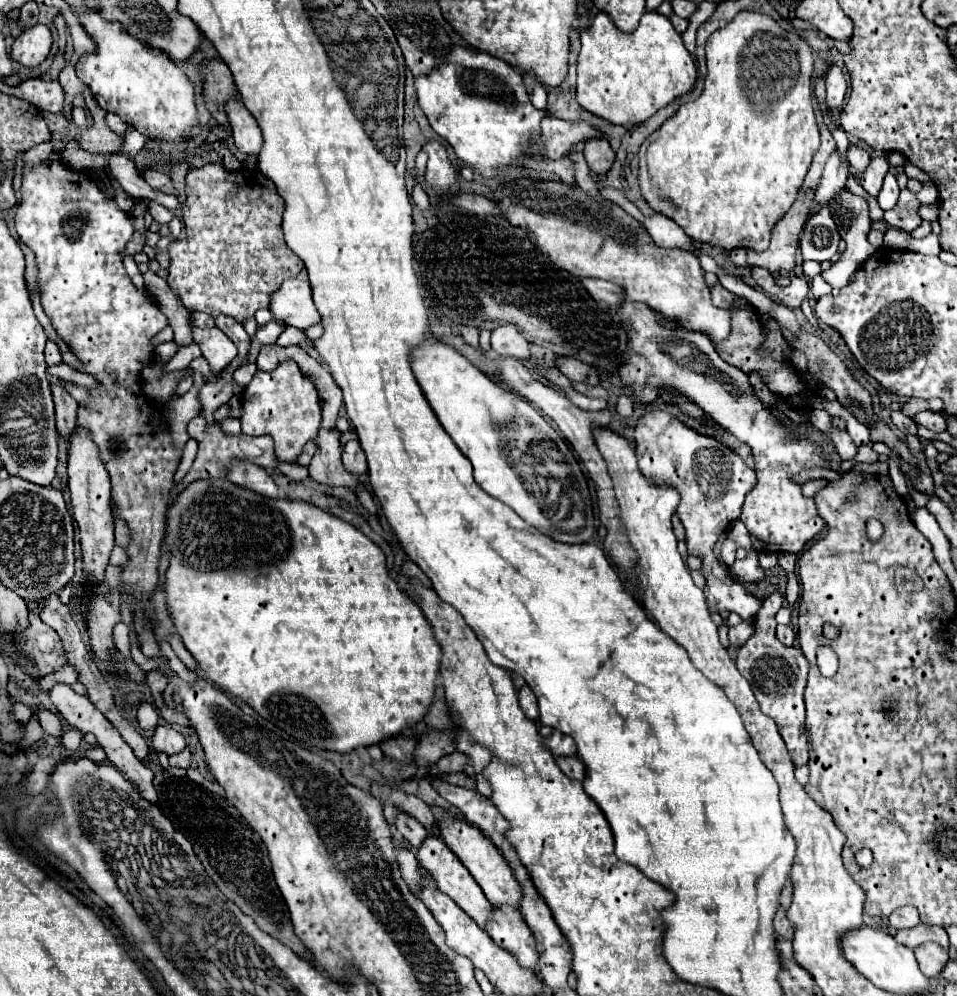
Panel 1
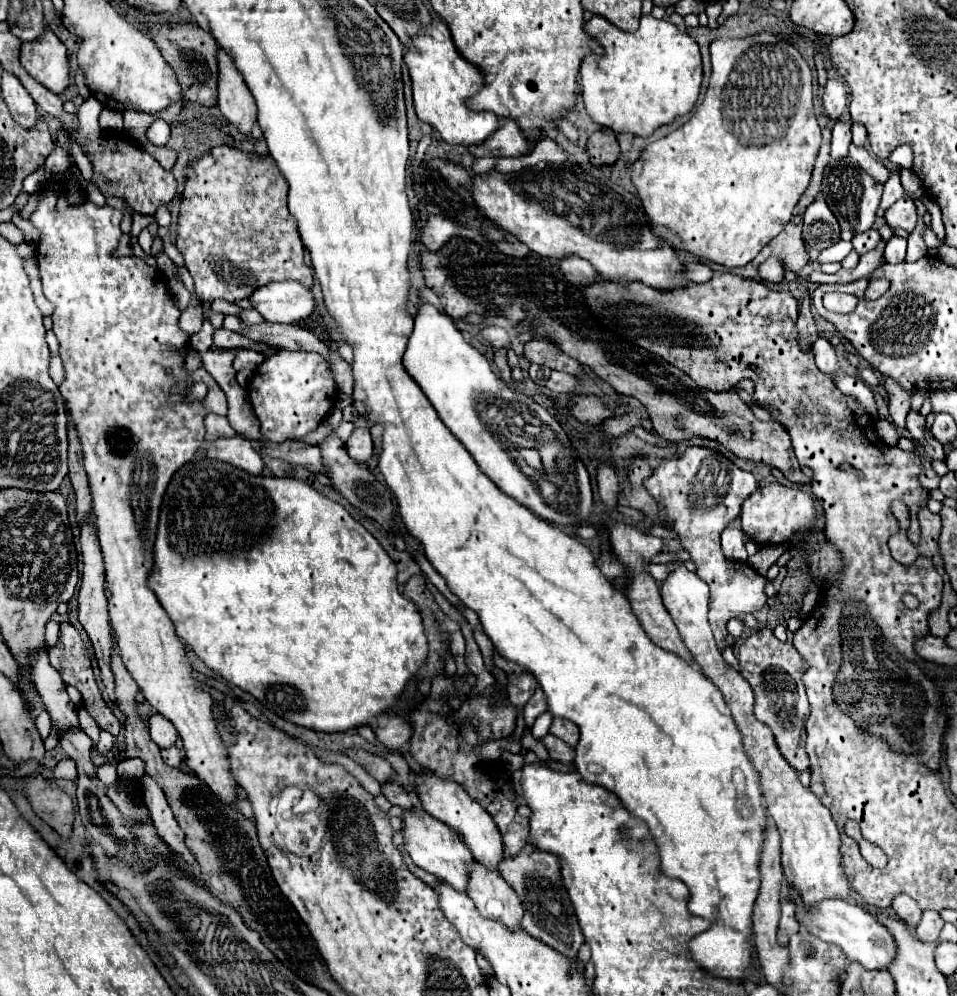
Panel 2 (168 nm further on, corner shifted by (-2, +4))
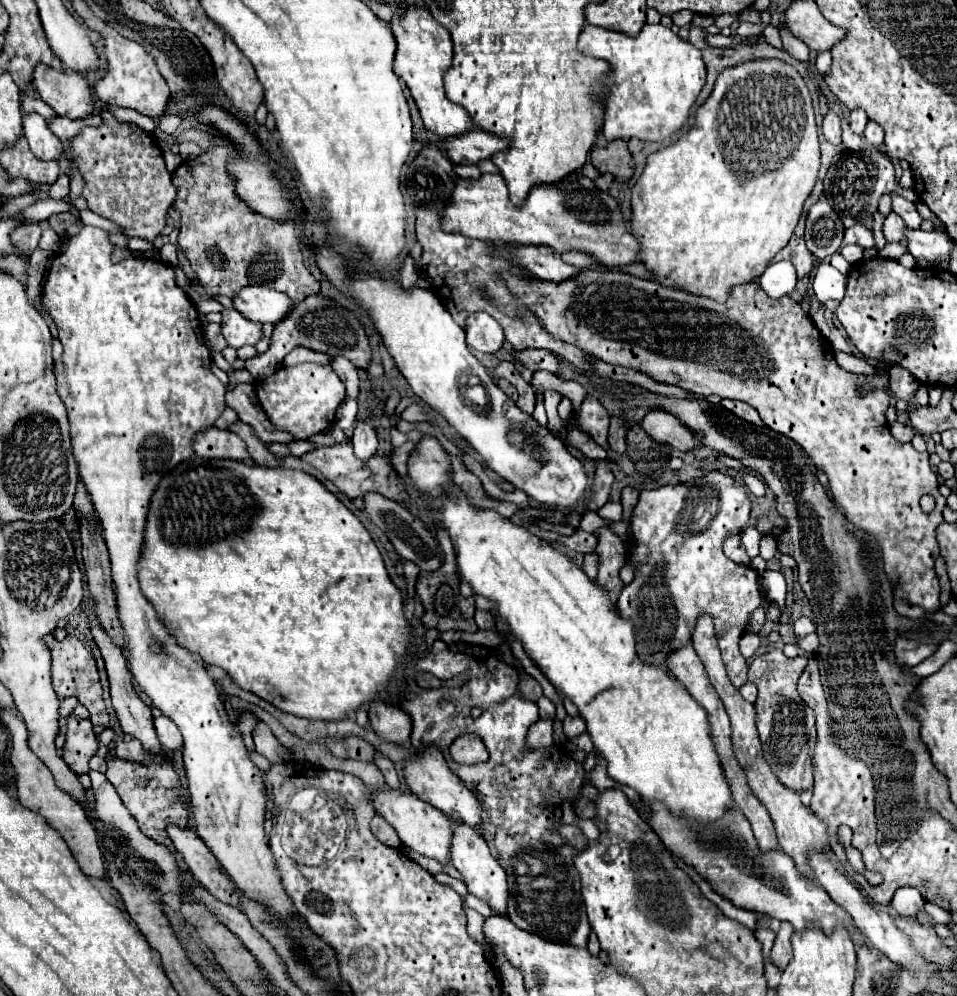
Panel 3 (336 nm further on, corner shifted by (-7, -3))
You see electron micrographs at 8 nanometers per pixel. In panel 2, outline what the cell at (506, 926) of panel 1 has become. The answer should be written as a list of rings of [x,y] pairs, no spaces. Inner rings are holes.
[[[471,859],[471,881],[467,883],[467,895],[485,919],[501,921],[511,931],[521,929],[519,921],[523,917],[523,907],[517,893],[497,871],[491,873],[491,869],[483,869],[483,865],[475,859]]]

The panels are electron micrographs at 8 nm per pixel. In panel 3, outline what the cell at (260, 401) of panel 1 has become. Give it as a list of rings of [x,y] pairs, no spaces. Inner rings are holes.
[[[298,364],[294,368],[284,366],[264,378],[256,386],[256,396],[272,424],[288,430],[294,438],[310,438],[312,434],[324,432],[324,428],[334,424],[334,414],[346,398],[346,388],[328,364]]]

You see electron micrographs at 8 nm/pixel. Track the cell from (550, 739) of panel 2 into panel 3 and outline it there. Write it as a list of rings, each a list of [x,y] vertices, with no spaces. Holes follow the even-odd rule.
[[[538,720],[526,736],[526,748],[540,750],[540,748],[552,748],[554,746],[554,734],[552,734],[552,720]]]

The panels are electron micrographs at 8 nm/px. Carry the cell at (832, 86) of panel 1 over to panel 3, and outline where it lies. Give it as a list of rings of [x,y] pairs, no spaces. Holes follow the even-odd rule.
[[[834,110],[826,112],[822,132],[824,132],[828,142],[832,142],[832,144],[840,144],[842,142],[842,124],[840,124],[840,116]]]

